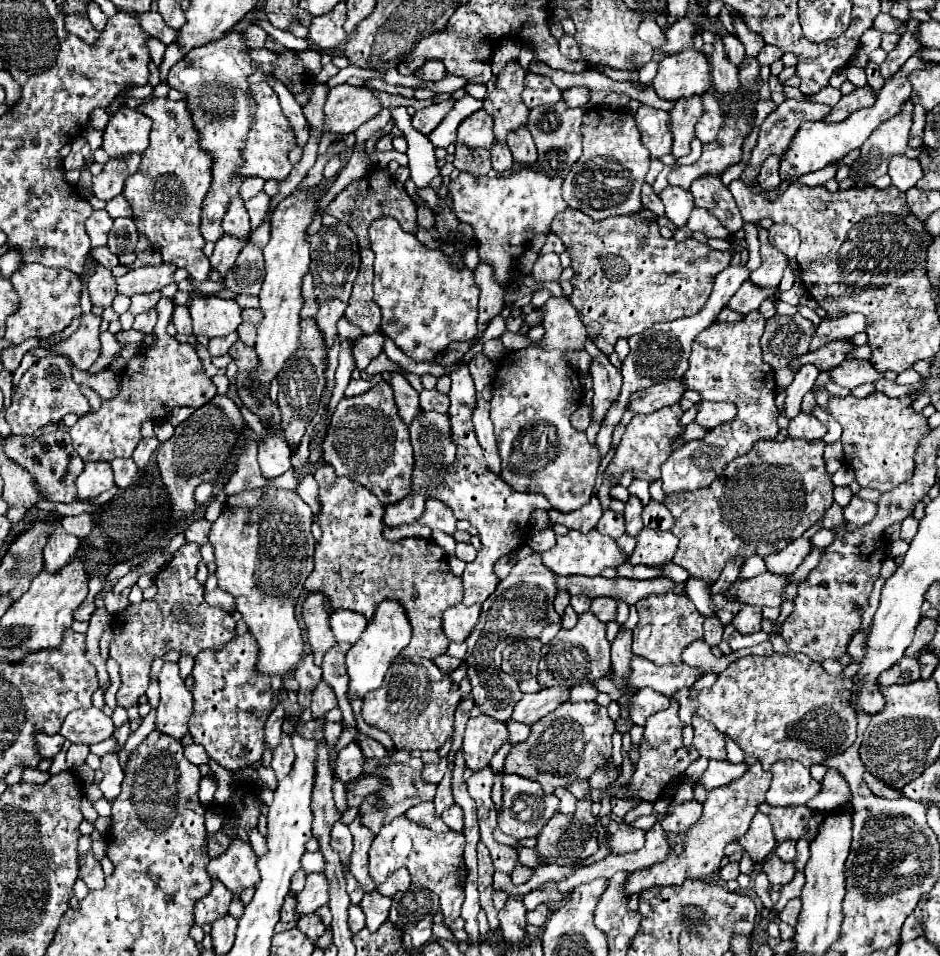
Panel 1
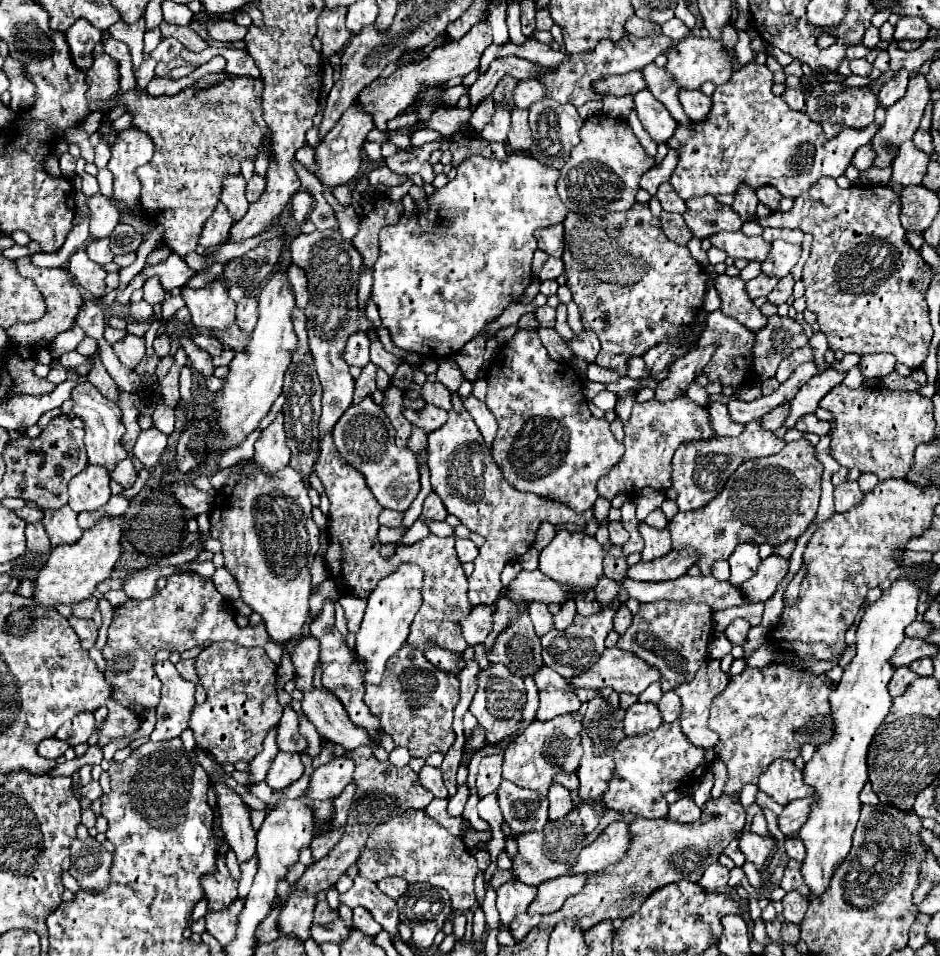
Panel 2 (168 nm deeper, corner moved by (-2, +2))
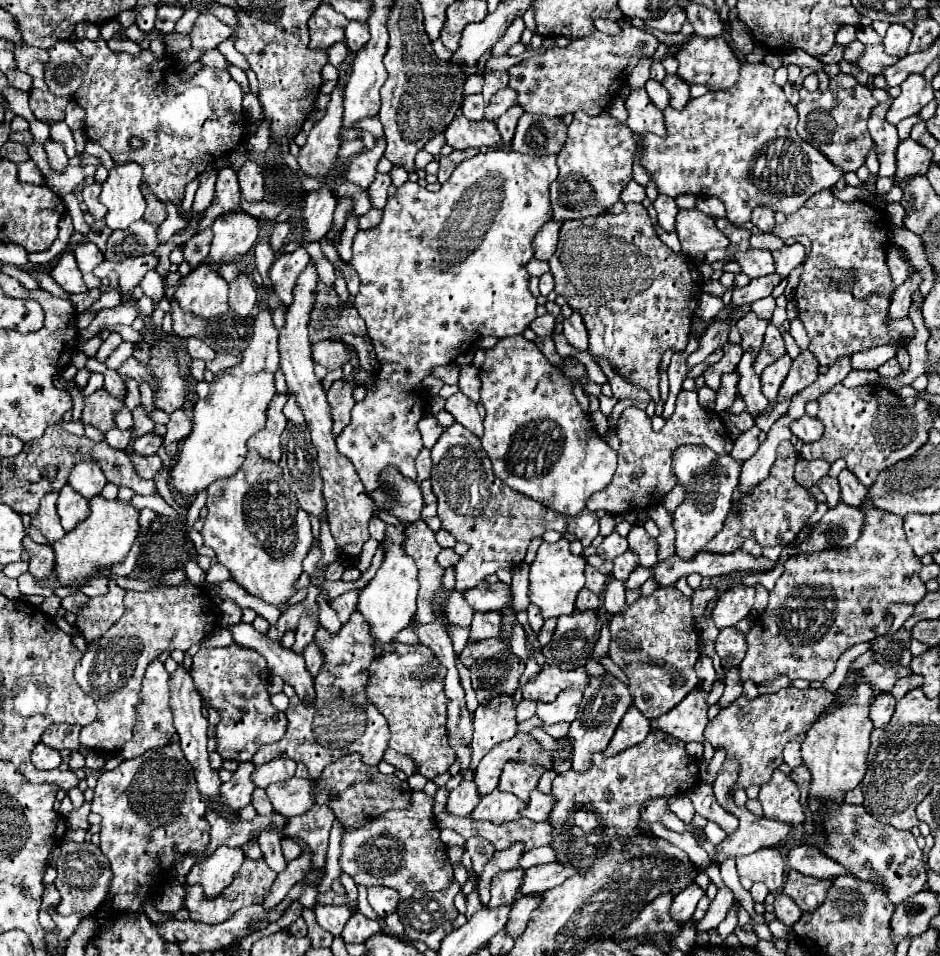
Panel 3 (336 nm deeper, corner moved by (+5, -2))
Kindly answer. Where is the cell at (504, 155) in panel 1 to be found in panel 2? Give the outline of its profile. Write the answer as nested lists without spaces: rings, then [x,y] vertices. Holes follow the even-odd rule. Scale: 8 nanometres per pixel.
[[[503,100],[495,104],[495,114],[491,122],[481,130],[481,136],[489,142],[507,142],[509,128],[511,128],[511,108]]]

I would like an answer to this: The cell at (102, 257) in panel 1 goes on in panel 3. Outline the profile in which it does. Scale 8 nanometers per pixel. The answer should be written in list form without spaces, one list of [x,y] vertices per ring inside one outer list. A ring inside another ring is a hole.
[[[80,242],[80,244],[74,248],[74,256],[76,256],[78,268],[80,268],[82,272],[92,272],[98,264],[104,262],[102,252],[100,252],[92,242]]]

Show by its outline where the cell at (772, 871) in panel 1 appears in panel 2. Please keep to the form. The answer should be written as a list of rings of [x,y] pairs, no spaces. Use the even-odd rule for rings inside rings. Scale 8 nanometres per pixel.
[[[789,860],[787,868],[785,868],[785,874],[783,874],[783,880],[781,880],[781,888],[783,888],[785,892],[797,890],[797,892],[801,892],[803,896],[809,896],[809,888],[807,888],[805,882],[803,882],[801,864],[797,864],[797,860]]]

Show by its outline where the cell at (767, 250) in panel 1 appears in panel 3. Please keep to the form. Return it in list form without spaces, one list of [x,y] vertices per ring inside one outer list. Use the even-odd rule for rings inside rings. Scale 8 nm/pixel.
[[[802,244],[784,246],[780,250],[774,250],[772,258],[774,258],[774,264],[776,264],[776,274],[780,278],[786,278],[790,274],[790,270],[804,260],[804,246]]]

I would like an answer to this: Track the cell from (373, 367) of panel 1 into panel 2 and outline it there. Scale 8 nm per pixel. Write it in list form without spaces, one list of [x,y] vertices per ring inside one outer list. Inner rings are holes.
[[[367,364],[361,372],[361,376],[355,380],[355,394],[353,394],[353,404],[359,404],[361,398],[365,398],[367,394],[373,394],[377,390],[375,386],[375,366]]]

